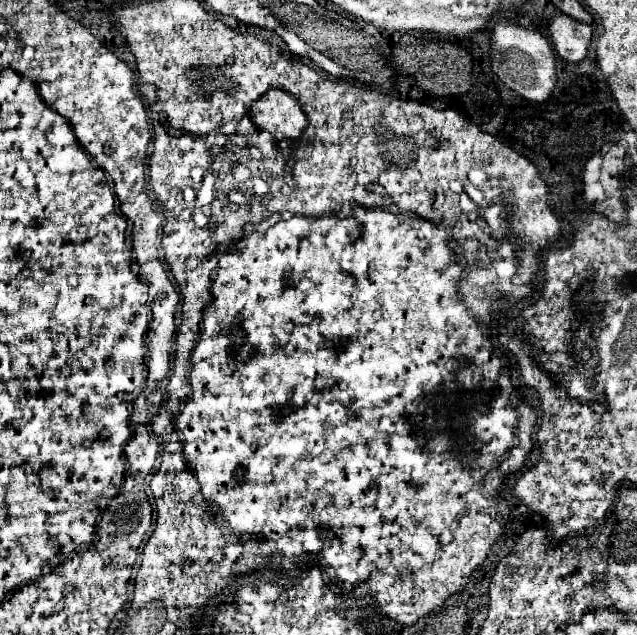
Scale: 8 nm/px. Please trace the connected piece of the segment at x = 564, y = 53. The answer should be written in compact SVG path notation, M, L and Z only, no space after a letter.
M558 14L550 22L550 34L556 52L566 62L582 62L588 56L588 46L592 40L592 26L572 20L566 14Z

